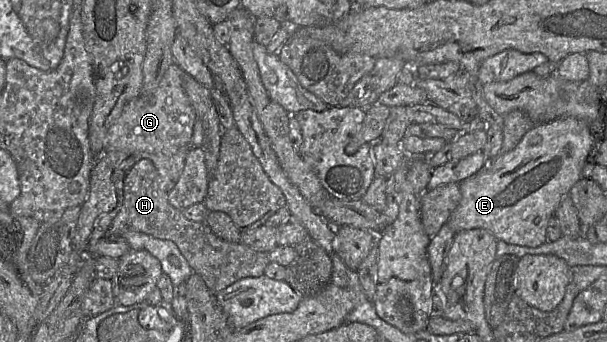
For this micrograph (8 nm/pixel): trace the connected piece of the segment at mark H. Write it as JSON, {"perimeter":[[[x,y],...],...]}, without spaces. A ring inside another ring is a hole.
{"perimeter":[[[137,152],[130,154],[129,157],[139,163],[125,179],[123,203],[111,223],[108,236],[122,236],[126,232],[137,231],[173,241],[194,272],[202,277],[207,287],[215,294],[242,278],[260,277],[264,274],[270,262],[268,253],[257,251],[242,243],[223,240],[206,222],[189,220],[183,211],[170,204],[169,193],[160,187],[158,171],[153,160],[150,159],[150,157],[158,156]]]}

